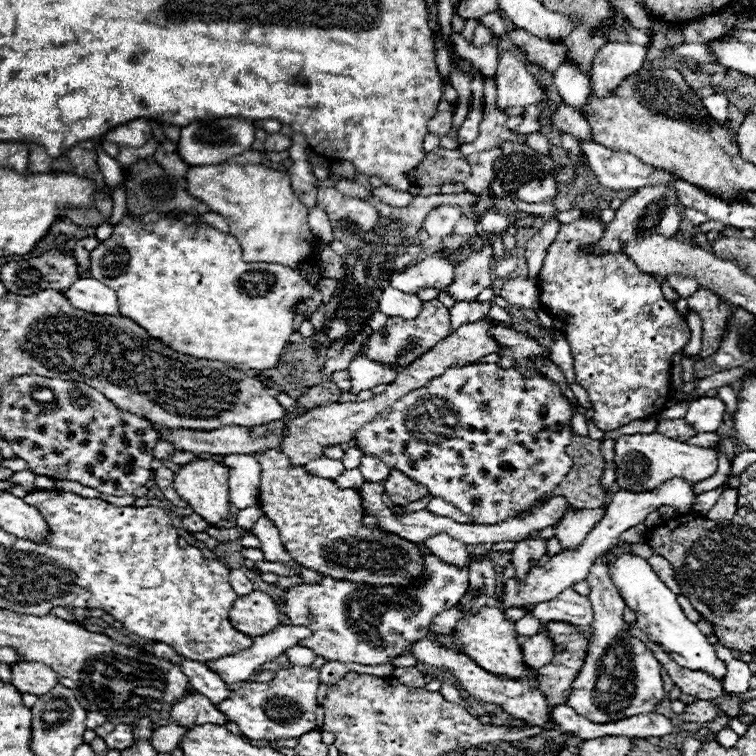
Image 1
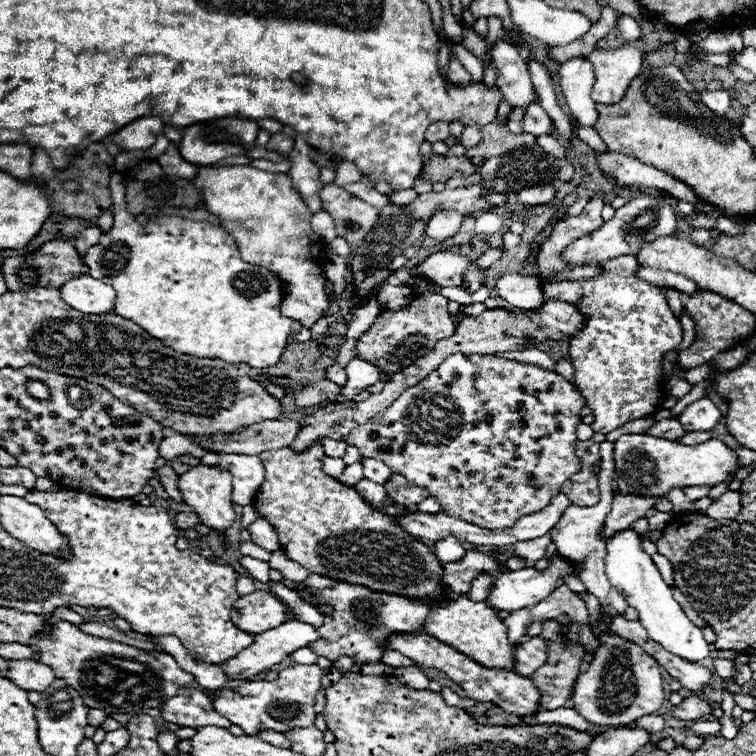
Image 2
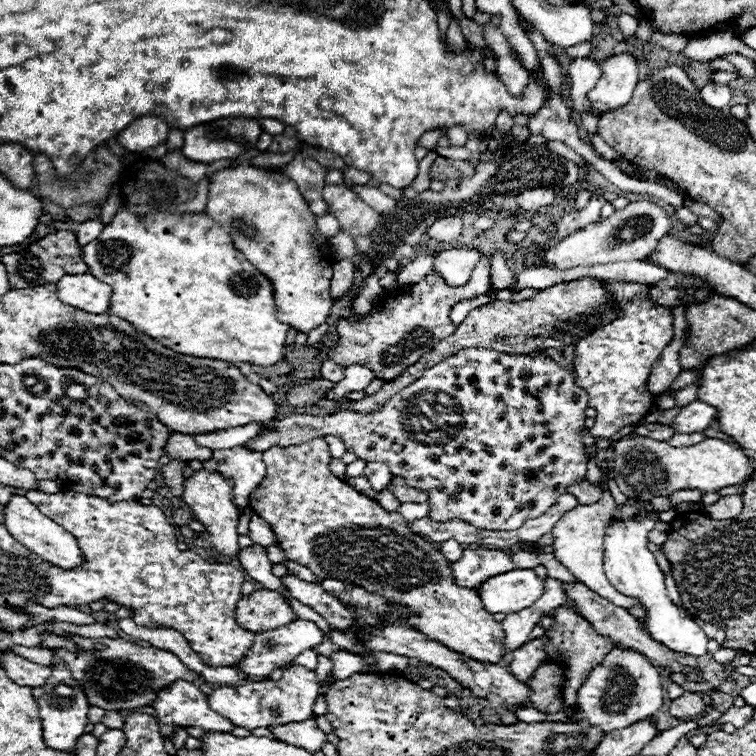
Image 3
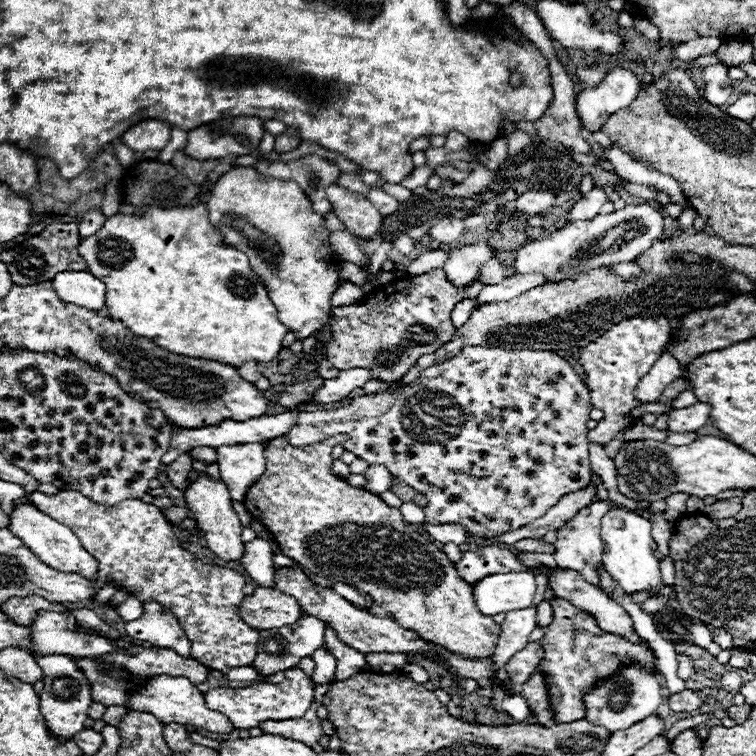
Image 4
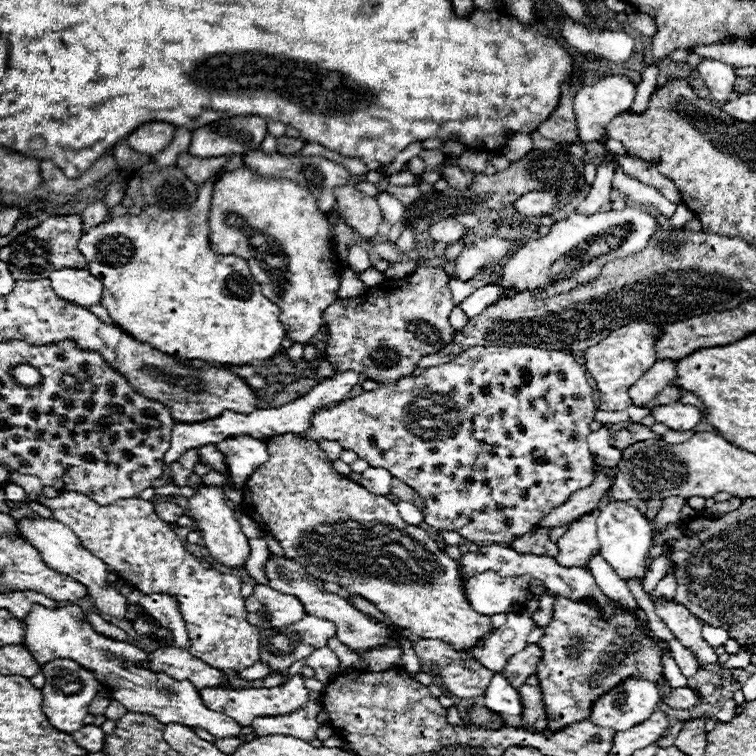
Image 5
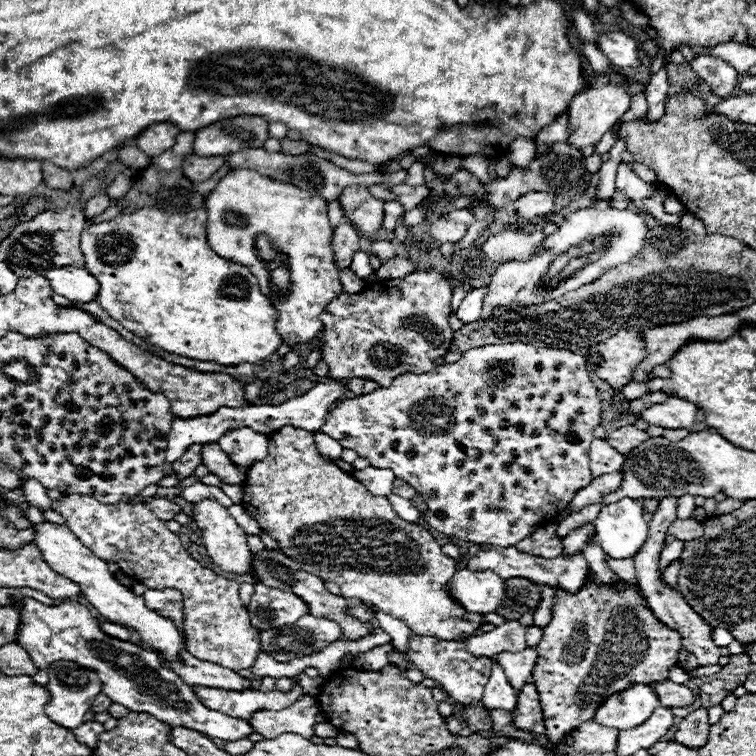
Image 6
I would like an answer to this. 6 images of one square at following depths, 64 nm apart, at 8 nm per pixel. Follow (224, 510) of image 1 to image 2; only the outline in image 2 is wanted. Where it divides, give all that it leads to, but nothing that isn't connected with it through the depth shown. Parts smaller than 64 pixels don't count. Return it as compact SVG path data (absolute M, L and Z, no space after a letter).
M198 464L194 468L190 468L188 472L180 474L178 478L178 490L182 492L184 502L198 514L200 522L216 532L224 532L234 520L236 520L236 512L234 512L234 504L232 504L232 474L228 470L220 470L218 466L204 466Z

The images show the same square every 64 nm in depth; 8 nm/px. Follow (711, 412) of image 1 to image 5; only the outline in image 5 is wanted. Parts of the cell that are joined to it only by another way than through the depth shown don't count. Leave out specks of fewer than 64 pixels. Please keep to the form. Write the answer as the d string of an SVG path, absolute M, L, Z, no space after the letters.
M680 402L658 406L652 410L652 416L656 418L656 422L668 426L670 430L678 430L678 432L692 430L702 420L702 412L696 406L680 404Z

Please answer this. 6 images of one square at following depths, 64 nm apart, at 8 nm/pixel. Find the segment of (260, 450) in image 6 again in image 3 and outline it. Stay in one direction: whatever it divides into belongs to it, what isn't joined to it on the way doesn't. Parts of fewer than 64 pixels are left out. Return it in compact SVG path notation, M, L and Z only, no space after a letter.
M228 448L228 450L214 450L214 460L218 462L218 472L226 478L234 480L232 488L232 502L236 506L246 508L250 494L260 486L266 476L264 460L260 452L248 452L244 448Z

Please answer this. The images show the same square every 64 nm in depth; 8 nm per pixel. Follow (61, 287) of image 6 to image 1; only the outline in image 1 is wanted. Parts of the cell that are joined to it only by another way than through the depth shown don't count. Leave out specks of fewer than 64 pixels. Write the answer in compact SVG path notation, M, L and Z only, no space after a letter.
M78 278L64 292L64 296L72 302L72 306L90 314L106 314L106 316L120 314L116 292L94 278Z

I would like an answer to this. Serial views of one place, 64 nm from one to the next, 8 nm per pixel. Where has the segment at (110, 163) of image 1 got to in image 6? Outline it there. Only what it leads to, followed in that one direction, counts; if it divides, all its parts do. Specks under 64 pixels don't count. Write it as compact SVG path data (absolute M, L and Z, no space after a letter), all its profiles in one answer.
M206 204L186 214L168 214L156 208L142 208L134 214L120 214L110 222L88 226L80 236L86 270L100 282L96 302L128 332L164 352L184 358L230 364L256 364L266 360L282 344L276 332L278 310L260 292L252 272L212 252L206 240Z

